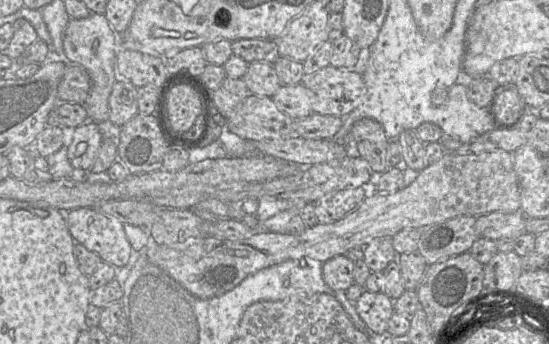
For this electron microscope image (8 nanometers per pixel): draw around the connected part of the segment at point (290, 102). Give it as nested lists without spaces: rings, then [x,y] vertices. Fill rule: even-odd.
[[[303,83],[282,85],[273,96],[273,101],[293,120],[302,120],[314,113],[314,95]]]

